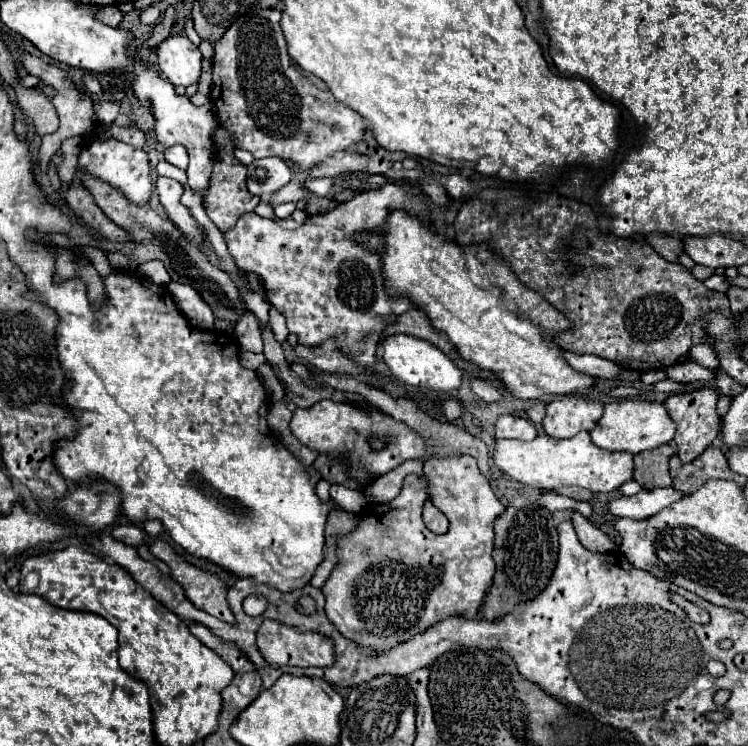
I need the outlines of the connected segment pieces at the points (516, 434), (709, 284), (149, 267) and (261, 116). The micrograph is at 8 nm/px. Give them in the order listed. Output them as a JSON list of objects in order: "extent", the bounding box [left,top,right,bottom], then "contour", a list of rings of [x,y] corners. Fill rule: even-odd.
[{"extent":[496,414,538,440],"contour":[[[504,414],[496,420],[496,438],[518,438],[518,440],[534,440],[538,430],[530,424],[528,418]]]},{"extent":[706,276,730,294],"contour":[[[712,276],[712,278],[708,278],[706,282],[706,288],[708,290],[714,290],[714,292],[722,292],[722,294],[726,294],[728,292],[728,288],[730,288],[730,284],[728,284],[728,280],[724,278],[724,276]]]},{"extent":[138,262,170,284],"contour":[[[144,262],[144,264],[140,264],[138,266],[138,272],[142,272],[150,282],[154,282],[154,284],[170,284],[170,274],[166,272],[166,268],[164,268],[164,264],[162,262]]]},{"extent":[210,10,364,206],"contour":[[[258,10],[248,16],[240,16],[220,38],[220,42],[214,46],[214,58],[212,58],[212,92],[210,102],[214,106],[214,112],[218,116],[218,122],[222,128],[226,128],[234,136],[234,144],[240,150],[252,152],[254,158],[262,156],[286,156],[292,158],[298,166],[296,176],[288,186],[272,194],[270,202],[272,206],[278,206],[280,202],[302,202],[310,196],[306,188],[302,188],[302,182],[308,176],[308,170],[314,168],[316,162],[346,150],[348,146],[356,144],[364,136],[364,120],[354,112],[352,108],[346,108],[338,100],[334,100],[330,90],[316,88],[294,64],[294,60],[286,52],[286,40],[282,36],[280,28],[280,16],[278,10]]]}]

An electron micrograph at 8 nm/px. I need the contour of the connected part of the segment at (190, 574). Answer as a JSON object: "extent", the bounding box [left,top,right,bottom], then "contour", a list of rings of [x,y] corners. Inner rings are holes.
{"extent":[150,540,234,624],"contour":[[[160,540],[150,546],[150,552],[168,564],[172,578],[184,588],[186,598],[196,608],[200,608],[228,624],[234,622],[234,614],[226,602],[226,586],[220,578],[216,578],[214,574],[208,574],[196,566],[190,566],[188,562],[182,560],[182,556],[178,556],[168,544],[164,544]]]}

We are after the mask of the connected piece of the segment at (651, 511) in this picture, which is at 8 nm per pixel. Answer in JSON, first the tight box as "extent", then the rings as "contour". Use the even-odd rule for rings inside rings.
{"extent":[608,488,682,520],"contour":[[[652,488],[642,490],[634,496],[620,496],[608,502],[608,512],[618,518],[630,520],[644,520],[658,514],[662,508],[678,502],[682,494],[674,488]]]}

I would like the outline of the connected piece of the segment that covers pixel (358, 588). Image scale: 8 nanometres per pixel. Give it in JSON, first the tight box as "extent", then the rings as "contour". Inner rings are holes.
{"extent":[322,456,504,654],"contour":[[[450,456],[450,458],[428,458],[424,462],[424,474],[422,476],[416,476],[416,474],[408,474],[404,478],[404,486],[402,486],[402,492],[388,504],[372,504],[368,512],[362,514],[362,520],[358,524],[358,528],[354,532],[350,532],[348,536],[340,536],[340,542],[338,542],[338,558],[340,562],[336,564],[332,576],[328,578],[328,582],[324,584],[322,592],[326,596],[326,616],[328,620],[342,632],[342,636],[350,638],[352,642],[356,642],[358,646],[366,646],[368,650],[376,652],[376,654],[384,654],[388,652],[390,648],[394,648],[396,644],[400,642],[406,642],[410,640],[412,636],[420,634],[420,632],[426,632],[426,628],[430,628],[432,624],[438,624],[446,618],[452,618],[452,616],[464,616],[464,618],[476,618],[478,614],[478,608],[482,604],[482,598],[484,598],[484,592],[490,588],[492,584],[492,576],[496,572],[496,566],[494,566],[494,560],[492,560],[492,544],[494,544],[494,520],[498,514],[504,512],[504,504],[496,498],[494,490],[490,488],[490,482],[488,478],[478,470],[476,466],[476,460],[472,456]],[[426,500],[432,500],[432,504],[446,514],[446,518],[450,520],[450,528],[446,534],[434,534],[430,532],[424,522],[422,522],[422,508],[424,508],[424,502]]]}

